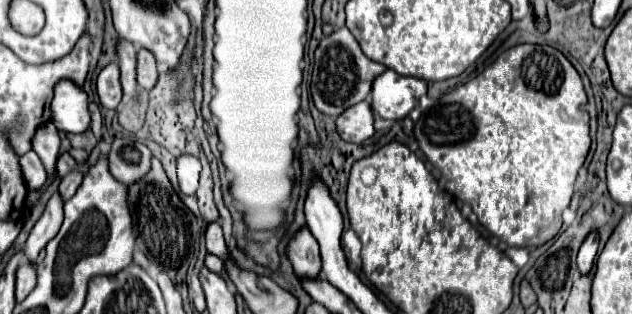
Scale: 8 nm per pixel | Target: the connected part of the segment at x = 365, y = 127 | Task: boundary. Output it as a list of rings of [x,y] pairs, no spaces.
[[[367,100],[345,110],[341,116],[337,116],[335,124],[337,124],[337,134],[345,142],[353,142],[353,144],[361,144],[363,140],[371,138],[375,132],[373,130],[373,112]]]

